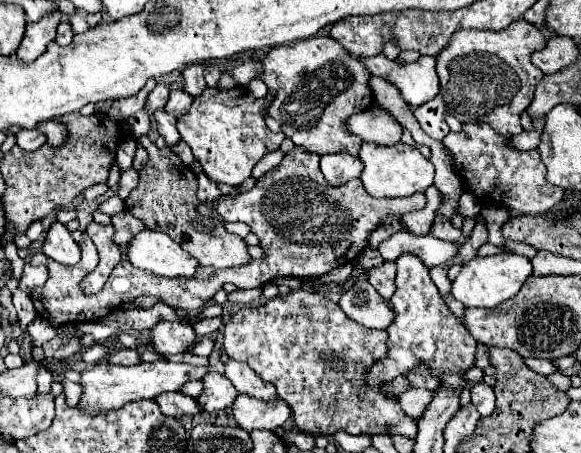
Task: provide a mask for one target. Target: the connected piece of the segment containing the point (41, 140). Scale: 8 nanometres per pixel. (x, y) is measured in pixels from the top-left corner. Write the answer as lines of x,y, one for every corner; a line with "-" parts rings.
21,129
21,131
17,133
17,145
19,145
21,149
25,149
25,151
35,151
35,149
39,149
41,145
45,145
45,141
47,141
47,137
45,137
41,131
37,131
37,129
33,129
33,131

